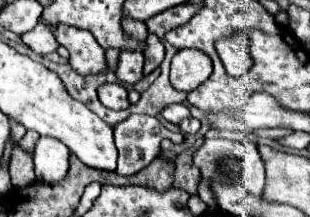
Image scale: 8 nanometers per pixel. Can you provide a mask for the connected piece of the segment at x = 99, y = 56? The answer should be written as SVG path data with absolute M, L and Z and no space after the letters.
M55 24L53 34L57 42L69 50L69 64L79 74L97 74L107 70L105 50L99 48L97 40L87 30Z

